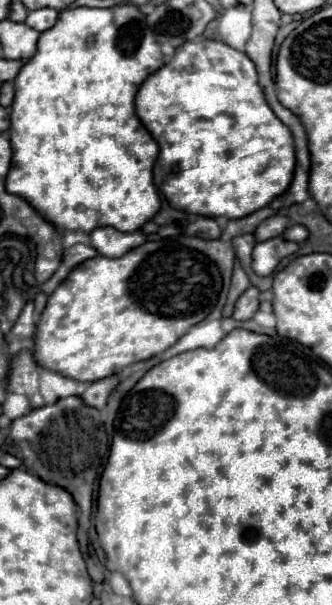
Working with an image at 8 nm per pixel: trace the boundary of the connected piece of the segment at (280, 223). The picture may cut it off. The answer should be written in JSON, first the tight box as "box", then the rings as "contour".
{"box":[254,215,288,243],"contour":[[[274,215],[274,217],[270,217],[270,219],[266,219],[266,221],[262,221],[262,223],[258,225],[258,229],[254,231],[254,237],[256,237],[258,243],[268,241],[268,239],[272,239],[272,237],[278,237],[278,235],[286,229],[286,225],[288,225],[288,217],[284,217],[284,215]]]}

